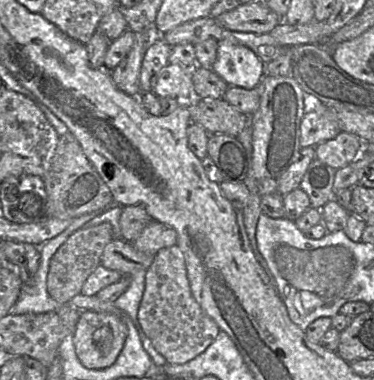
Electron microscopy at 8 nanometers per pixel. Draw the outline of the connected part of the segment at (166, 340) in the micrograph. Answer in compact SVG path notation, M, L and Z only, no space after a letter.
M177 245L160 249L147 269L138 320L154 348L169 364L191 361L217 338L221 329L193 297L184 254Z

